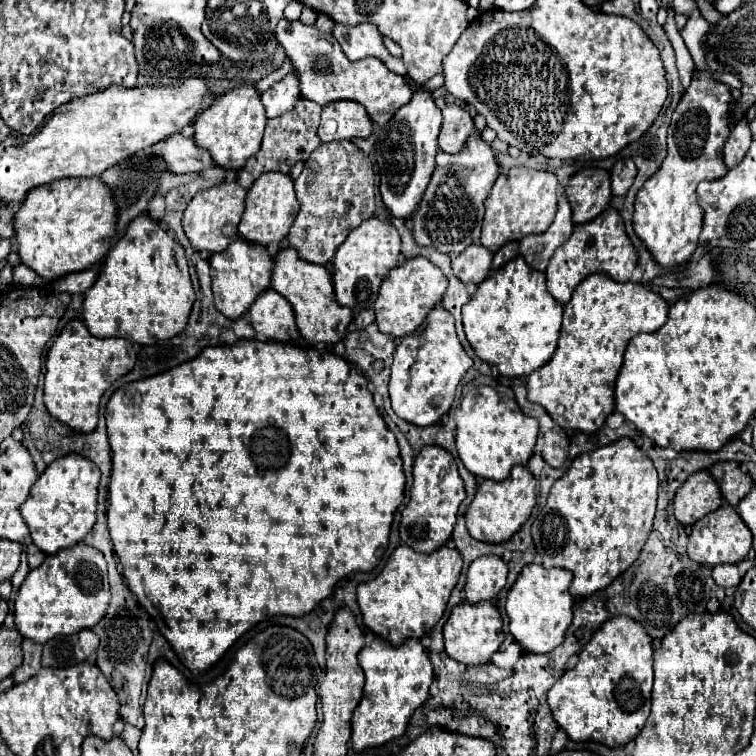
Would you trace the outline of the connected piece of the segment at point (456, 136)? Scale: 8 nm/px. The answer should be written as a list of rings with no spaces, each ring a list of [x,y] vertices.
[[[457,104],[445,106],[441,112],[443,112],[443,126],[439,134],[439,148],[443,152],[455,154],[465,146],[469,136],[479,134],[479,130],[475,128],[469,112]]]

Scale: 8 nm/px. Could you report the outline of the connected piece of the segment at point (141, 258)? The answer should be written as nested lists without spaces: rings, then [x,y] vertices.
[[[141,214],[129,224],[125,236],[109,250],[97,280],[85,292],[83,320],[89,332],[99,338],[121,336],[137,344],[157,342],[157,340],[173,338],[187,326],[187,318],[193,302],[195,302],[195,292],[191,286],[191,276],[189,276],[189,266],[183,246],[175,238],[171,238],[157,222],[153,222],[149,214]]]

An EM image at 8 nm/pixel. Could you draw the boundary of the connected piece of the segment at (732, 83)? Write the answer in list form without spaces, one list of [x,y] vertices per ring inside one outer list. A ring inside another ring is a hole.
[[[715,72],[713,74],[713,77],[715,78],[715,80],[719,80],[720,82],[725,83],[732,88],[740,89],[742,87],[742,82],[740,78],[731,72]]]

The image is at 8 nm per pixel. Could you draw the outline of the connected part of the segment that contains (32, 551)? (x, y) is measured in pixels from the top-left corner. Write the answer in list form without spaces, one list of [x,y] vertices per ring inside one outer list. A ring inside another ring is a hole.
[[[29,544],[27,546],[27,560],[29,560],[29,568],[37,568],[45,560],[45,554],[35,544]]]

